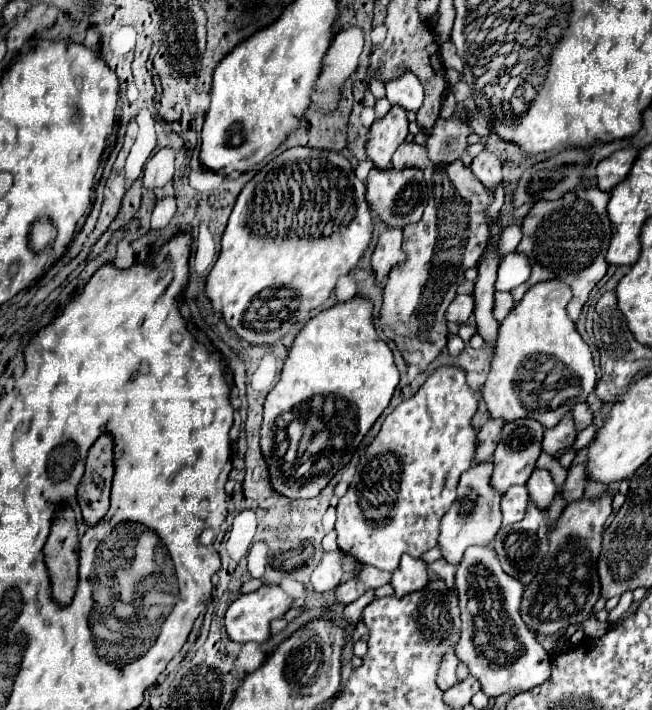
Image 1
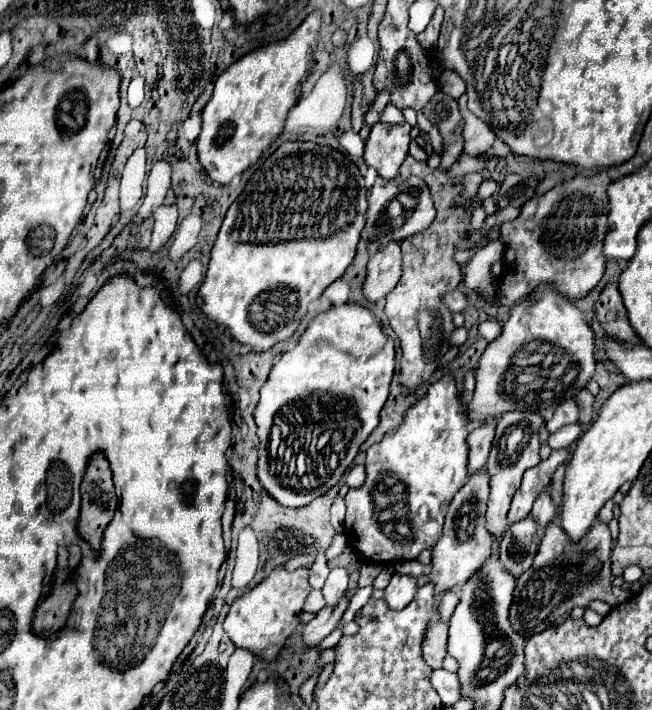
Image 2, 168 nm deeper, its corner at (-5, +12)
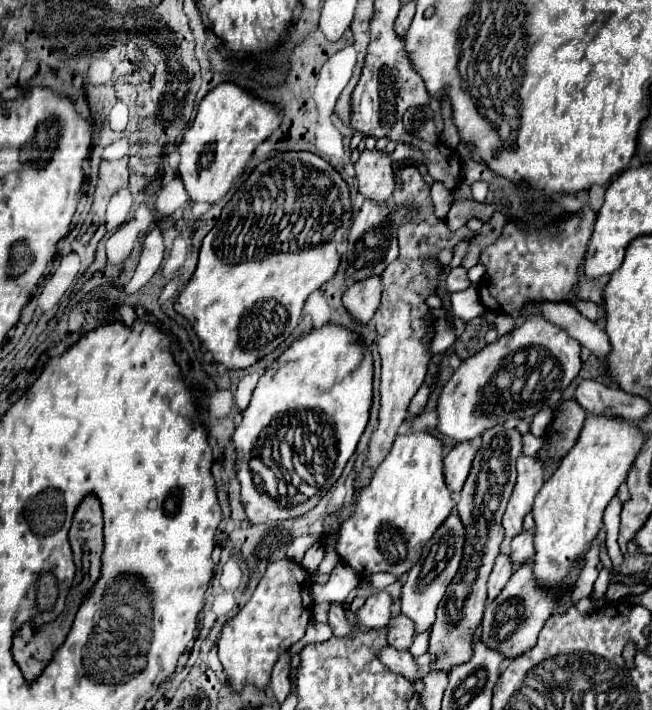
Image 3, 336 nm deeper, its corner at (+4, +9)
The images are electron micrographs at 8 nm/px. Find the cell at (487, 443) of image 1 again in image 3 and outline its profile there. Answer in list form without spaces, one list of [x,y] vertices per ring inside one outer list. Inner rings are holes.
[[[459,443],[445,455],[445,483],[453,493],[459,493],[463,489],[475,453],[477,449],[473,445]]]

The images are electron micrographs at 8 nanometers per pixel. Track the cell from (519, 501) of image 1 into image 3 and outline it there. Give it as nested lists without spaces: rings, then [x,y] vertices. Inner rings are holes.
[[[519,455],[517,459],[517,485],[509,499],[507,511],[503,515],[503,527],[505,527],[505,543],[509,543],[515,535],[521,533],[523,517],[531,511],[535,495],[543,487],[543,473],[545,467],[539,459]]]

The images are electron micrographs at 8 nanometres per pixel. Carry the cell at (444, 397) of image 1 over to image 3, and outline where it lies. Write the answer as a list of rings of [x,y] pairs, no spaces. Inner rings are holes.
[[[425,431],[397,435],[371,483],[359,493],[353,517],[341,525],[337,553],[361,577],[377,571],[403,575],[419,561],[423,545],[451,513],[453,499],[443,479],[441,441]]]

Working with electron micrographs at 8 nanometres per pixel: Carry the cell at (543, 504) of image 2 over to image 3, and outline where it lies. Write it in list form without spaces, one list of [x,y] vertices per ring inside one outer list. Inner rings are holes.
[[[519,533],[509,545],[509,557],[515,569],[529,563],[533,557],[533,533]]]

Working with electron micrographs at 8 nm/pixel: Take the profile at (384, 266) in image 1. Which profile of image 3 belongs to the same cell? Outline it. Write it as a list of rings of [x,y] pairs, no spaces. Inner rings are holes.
[[[369,277],[365,281],[353,283],[345,291],[343,305],[359,325],[367,325],[373,319],[375,311],[379,309],[379,303],[381,303],[381,289],[383,289],[381,279]]]

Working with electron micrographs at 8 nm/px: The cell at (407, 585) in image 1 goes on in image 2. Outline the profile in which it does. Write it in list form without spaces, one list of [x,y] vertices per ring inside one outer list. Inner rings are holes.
[[[394,574],[390,584],[386,586],[386,598],[384,602],[392,608],[392,610],[400,610],[406,604],[412,602],[414,594],[418,590],[416,578],[408,576],[408,574]]]

